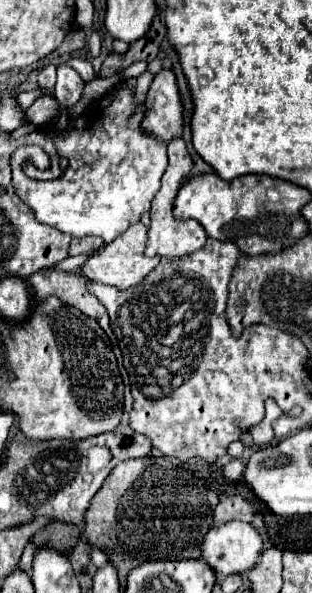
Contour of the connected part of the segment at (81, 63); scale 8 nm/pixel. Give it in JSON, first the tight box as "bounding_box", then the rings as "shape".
{"bounding_box":[65,56,95,82],"shape":[[[71,56],[71,58],[67,58],[67,60],[65,60],[65,64],[69,64],[71,68],[75,68],[75,70],[79,72],[79,76],[81,76],[85,82],[89,82],[89,80],[93,80],[93,78],[95,78],[95,70],[93,70],[91,62],[89,62],[89,60],[85,60],[85,58]]]}

